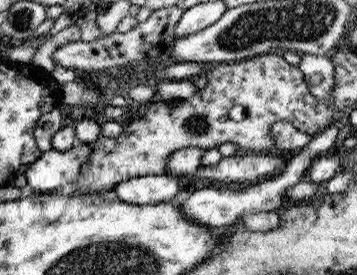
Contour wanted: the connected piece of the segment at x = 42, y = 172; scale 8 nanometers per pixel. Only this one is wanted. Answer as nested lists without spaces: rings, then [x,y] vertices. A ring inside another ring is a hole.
[[[81,142],[66,151],[46,150],[25,169],[26,184],[36,193],[44,194],[68,182],[76,182],[81,165],[91,153],[91,144]]]

